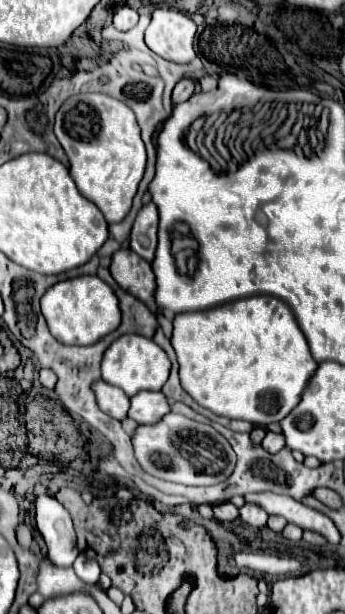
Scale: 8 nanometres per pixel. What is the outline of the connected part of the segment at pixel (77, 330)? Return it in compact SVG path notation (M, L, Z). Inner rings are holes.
M78 276L50 286L42 296L40 306L50 334L62 344L90 346L108 332L116 330L120 324L118 298L114 296L112 288L98 276Z

